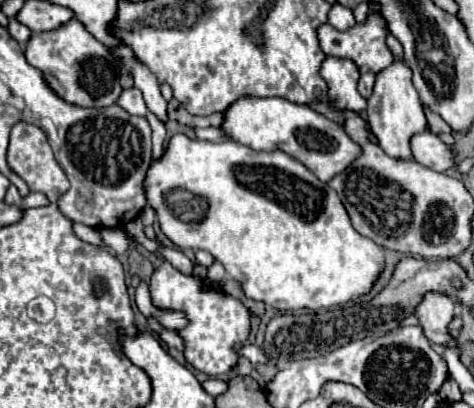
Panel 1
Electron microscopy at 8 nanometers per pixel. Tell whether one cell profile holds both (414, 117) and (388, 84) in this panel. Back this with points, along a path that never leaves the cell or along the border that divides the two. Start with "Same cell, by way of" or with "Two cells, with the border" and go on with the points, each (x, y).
Same cell, by way of (399, 101)

